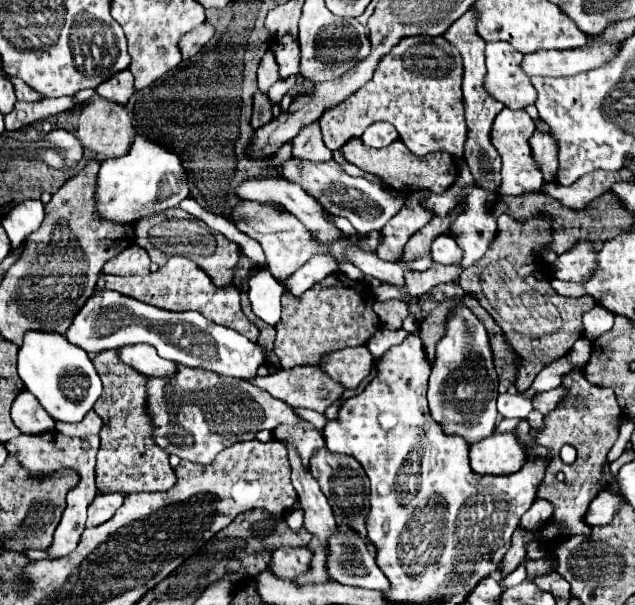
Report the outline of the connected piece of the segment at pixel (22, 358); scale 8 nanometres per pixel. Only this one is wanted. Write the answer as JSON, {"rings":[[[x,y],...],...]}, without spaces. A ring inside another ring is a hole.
{"rings":[[[29,331],[25,335],[23,347],[19,349],[19,377],[25,383],[25,389],[37,397],[41,407],[55,421],[77,423],[81,421],[95,405],[101,395],[101,379],[87,355],[79,347],[71,347],[67,339],[59,333],[41,333]]]}

